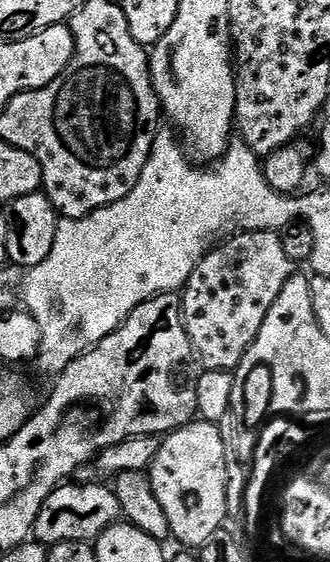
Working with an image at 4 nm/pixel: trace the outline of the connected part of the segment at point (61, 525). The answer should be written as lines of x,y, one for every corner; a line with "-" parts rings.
63,483
55,492
48,494
42,504
40,514
34,523
33,539
47,546
59,544
65,540
97,541
98,535
119,523
122,516
120,502
113,487
102,484

